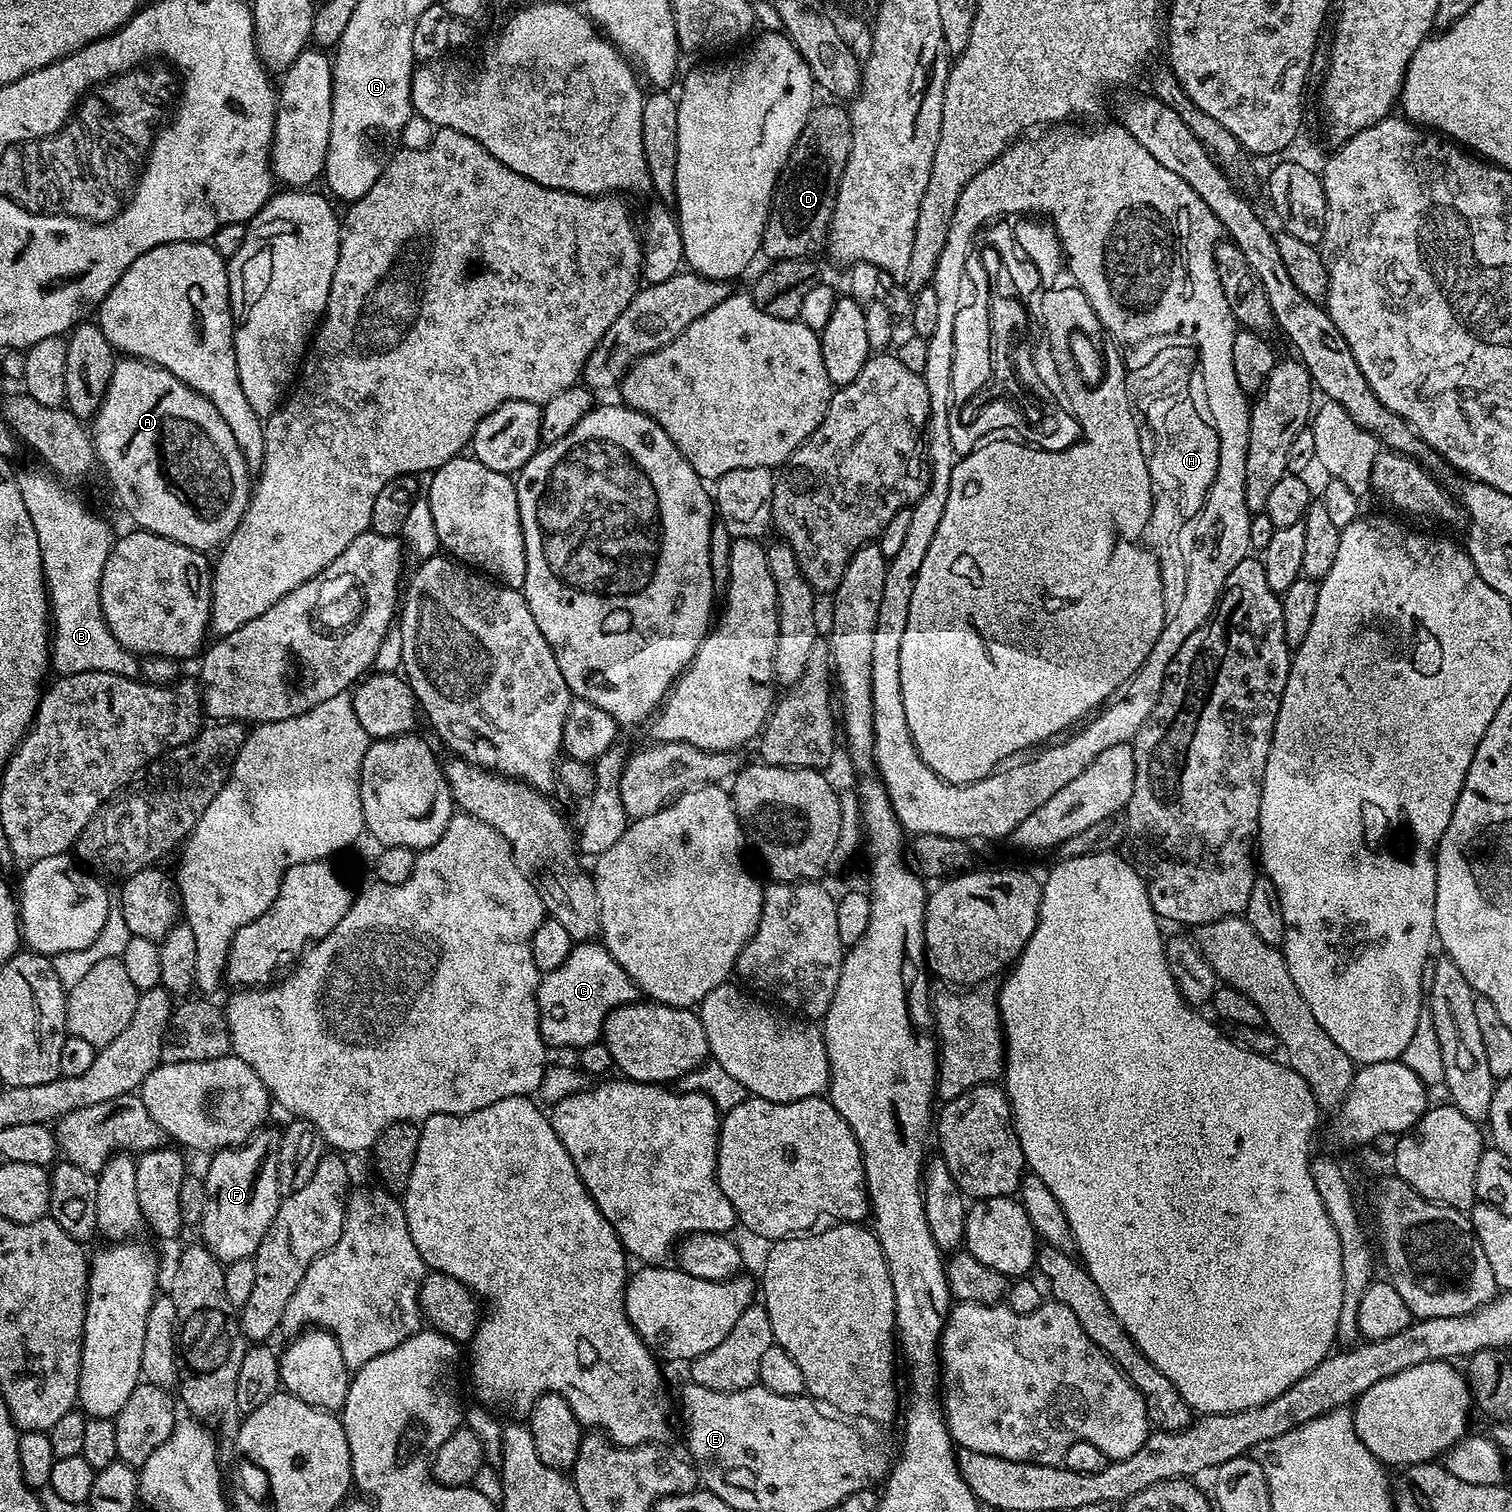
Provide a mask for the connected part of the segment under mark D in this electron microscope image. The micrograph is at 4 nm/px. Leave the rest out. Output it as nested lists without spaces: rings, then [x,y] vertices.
[[[836,102],[828,103],[832,104],[817,103],[813,107],[798,142],[792,148],[792,155],[776,180],[762,245],[763,255],[768,255],[769,261],[802,260],[825,247],[852,141],[848,108],[839,108]]]

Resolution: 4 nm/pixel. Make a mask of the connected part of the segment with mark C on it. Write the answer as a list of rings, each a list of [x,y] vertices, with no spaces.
[[[600,942],[573,943],[566,962],[543,973],[536,991],[540,1033],[544,1043],[556,1048],[579,1050],[601,1039],[604,1023],[618,1006],[633,1003],[638,989],[632,979],[614,962],[612,955]]]

